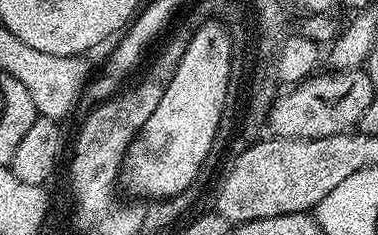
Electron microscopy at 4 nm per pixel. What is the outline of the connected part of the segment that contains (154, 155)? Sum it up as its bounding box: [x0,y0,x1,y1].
[121,21,231,199]

